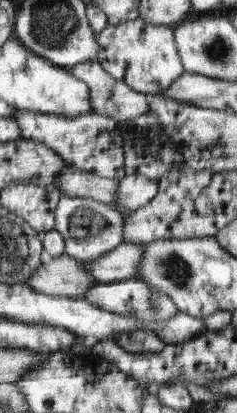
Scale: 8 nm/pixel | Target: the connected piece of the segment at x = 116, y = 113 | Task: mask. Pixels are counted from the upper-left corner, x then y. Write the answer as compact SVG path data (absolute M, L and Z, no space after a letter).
M97 60L78 63L68 71L88 84L91 108L98 115L108 116L117 123L130 122L150 108L147 95L113 77Z

